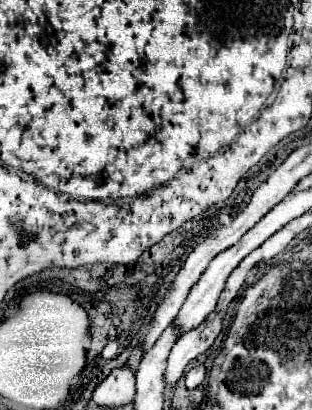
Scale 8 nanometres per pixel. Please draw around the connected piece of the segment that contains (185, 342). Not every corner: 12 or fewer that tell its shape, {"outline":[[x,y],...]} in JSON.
{"outline":[[213,311],[171,349],[165,383],[171,391],[185,367],[223,331],[227,311]]}

